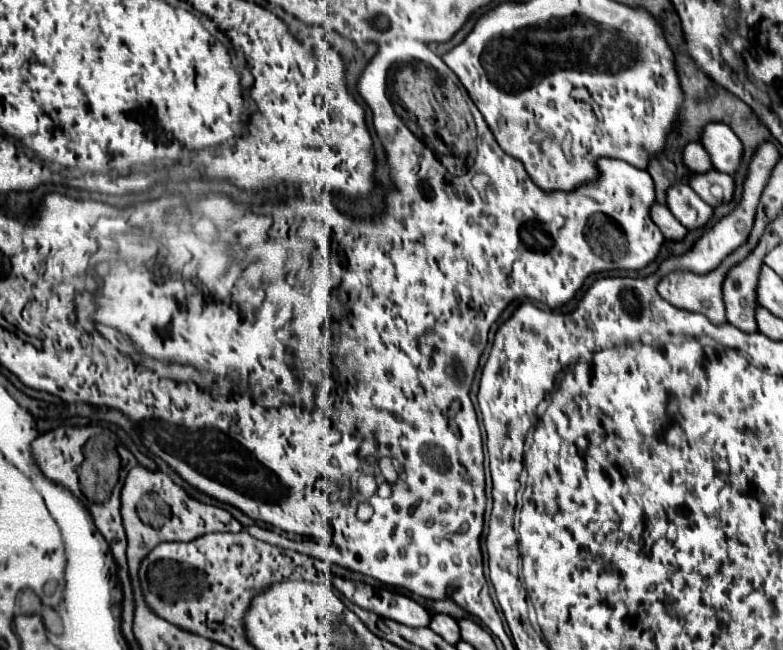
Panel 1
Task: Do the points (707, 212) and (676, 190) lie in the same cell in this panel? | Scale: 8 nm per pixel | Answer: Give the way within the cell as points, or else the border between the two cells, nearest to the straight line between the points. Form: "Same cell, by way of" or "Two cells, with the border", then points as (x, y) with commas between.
Same cell, by way of (692, 197), (677, 198)

